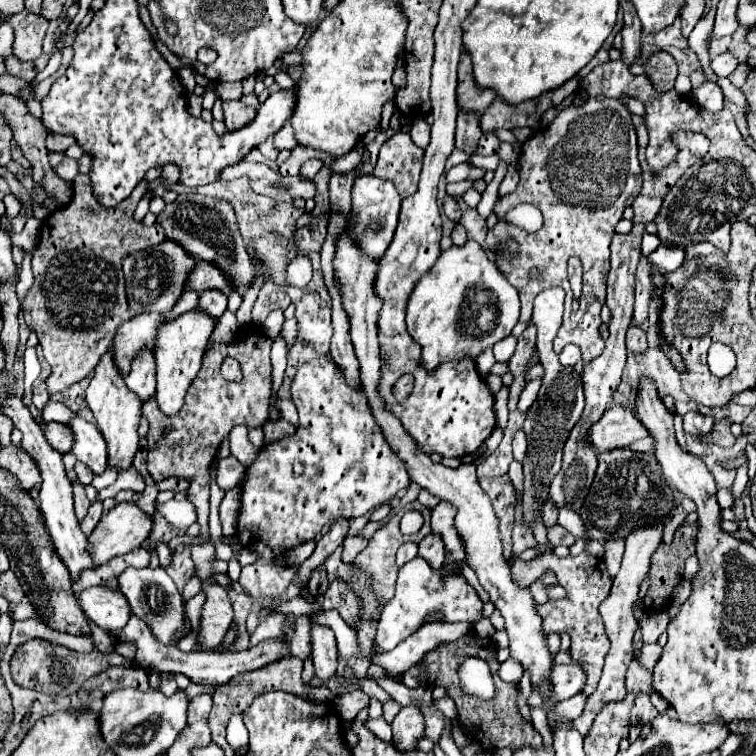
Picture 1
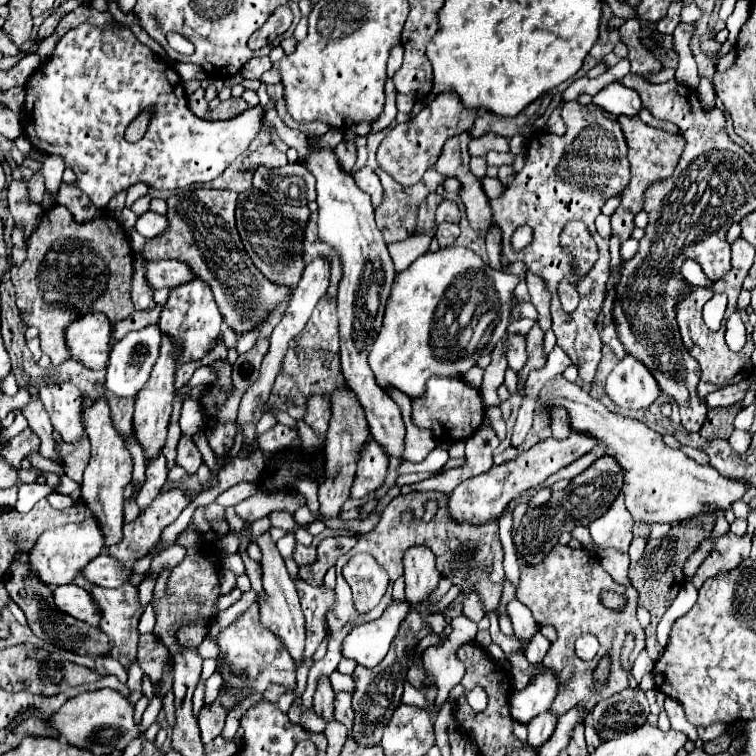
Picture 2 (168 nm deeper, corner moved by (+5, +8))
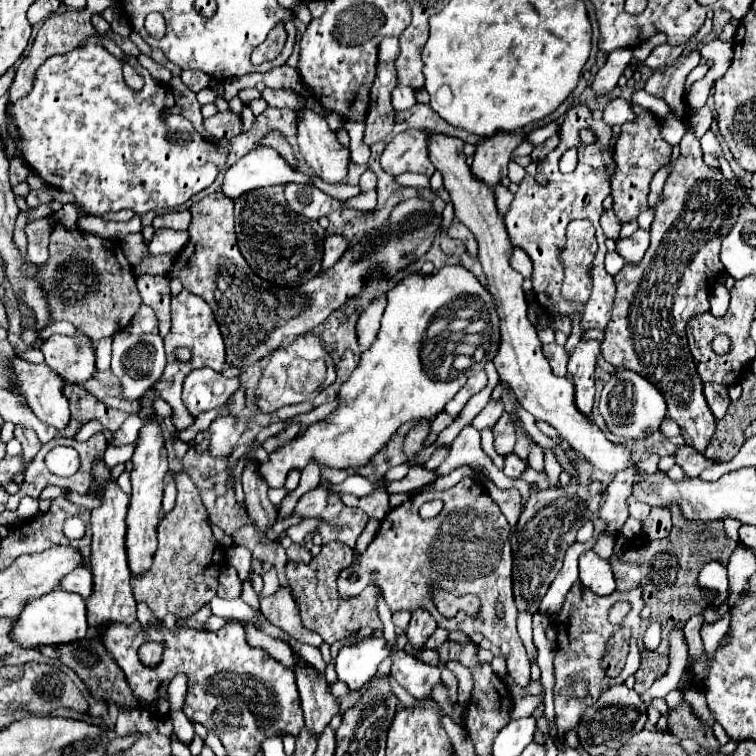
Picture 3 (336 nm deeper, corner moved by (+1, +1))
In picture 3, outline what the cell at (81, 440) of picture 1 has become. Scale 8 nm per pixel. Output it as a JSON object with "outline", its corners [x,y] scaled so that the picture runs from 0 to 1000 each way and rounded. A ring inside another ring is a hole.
{"outline":[[[26,474],[13,476],[13,489],[21,495],[21,503],[13,508],[13,519],[29,524],[37,534],[37,540],[58,558],[71,563],[74,569],[87,566],[90,556],[93,556],[93,540],[90,540],[90,529],[82,524],[82,503],[77,503],[77,497],[71,497],[71,492],[66,492],[66,487],[61,487],[61,481],[37,481]]]}

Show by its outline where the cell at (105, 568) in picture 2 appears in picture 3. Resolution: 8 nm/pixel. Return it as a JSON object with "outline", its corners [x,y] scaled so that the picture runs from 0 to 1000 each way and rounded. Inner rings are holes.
{"outline":[[[106,749],[106,751],[98,751],[95,757],[90,757],[77,770],[77,778],[87,780],[87,783],[106,786],[114,794],[119,788],[119,754],[116,754],[116,749]]]}

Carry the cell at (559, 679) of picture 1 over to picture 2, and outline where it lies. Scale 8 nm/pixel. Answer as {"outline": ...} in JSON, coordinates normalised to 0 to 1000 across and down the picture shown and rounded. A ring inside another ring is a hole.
{"outline":[[[688,861],[675,864],[672,877],[680,885],[696,888],[701,893],[698,906],[677,919],[680,930],[675,925],[675,946],[690,956],[698,956],[712,943],[720,943],[738,919],[738,890],[733,885],[722,885],[717,877],[701,877]]]}

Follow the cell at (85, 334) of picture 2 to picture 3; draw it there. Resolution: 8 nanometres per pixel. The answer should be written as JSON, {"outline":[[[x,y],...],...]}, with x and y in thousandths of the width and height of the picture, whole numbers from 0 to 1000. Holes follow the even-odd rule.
{"outline":[[[69,442],[53,455],[61,484],[66,484],[85,505],[90,508],[111,508],[127,492],[124,484],[124,460],[119,458],[119,447],[101,442],[101,447],[90,447],[82,442]]]}

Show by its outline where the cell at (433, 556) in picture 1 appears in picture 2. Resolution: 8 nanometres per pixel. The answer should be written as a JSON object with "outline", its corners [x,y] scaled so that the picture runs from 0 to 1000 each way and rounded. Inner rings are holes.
{"outline":[[[548,721],[534,731],[534,766],[537,766],[537,792],[542,798],[561,795],[574,774],[579,771],[577,737],[563,721]]]}

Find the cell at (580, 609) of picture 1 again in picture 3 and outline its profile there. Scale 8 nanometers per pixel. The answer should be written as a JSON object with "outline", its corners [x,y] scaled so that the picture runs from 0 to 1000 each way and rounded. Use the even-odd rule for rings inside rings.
{"outline":[[[762,770],[757,775],[757,780],[751,783],[741,812],[733,817],[733,828],[738,833],[738,862],[733,870],[733,889],[735,889],[733,934],[735,934],[735,960],[741,966],[741,974],[749,963],[759,966],[765,960],[770,942],[778,937],[778,931],[786,931],[786,926],[791,926],[796,913],[802,913],[812,905],[823,905],[833,892],[839,892],[844,886],[844,881],[847,881],[844,841],[847,841],[847,825],[849,825],[849,820],[847,820],[849,804],[852,804],[849,783],[844,783],[844,778],[839,783],[812,783],[807,788],[788,788],[775,775],[770,775],[770,770]],[[815,796],[833,796],[836,799],[828,820],[823,823],[825,828],[831,828],[836,833],[836,841],[831,847],[833,862],[831,862],[828,886],[817,897],[807,897],[794,884],[794,870],[799,865],[802,847],[815,833],[815,828],[807,825],[807,820],[804,820],[804,807]]]}

